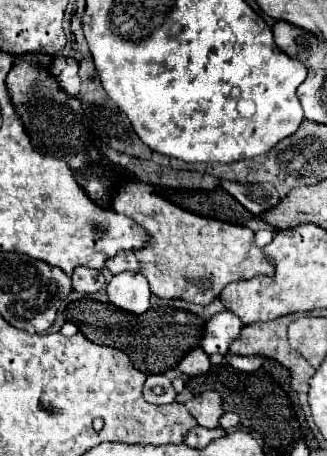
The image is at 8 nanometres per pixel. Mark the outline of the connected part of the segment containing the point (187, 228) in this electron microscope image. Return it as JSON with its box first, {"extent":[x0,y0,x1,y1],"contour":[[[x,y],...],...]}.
{"extent":[106,181,274,305],"contour":[[[124,181],[112,195],[112,211],[124,213],[130,219],[134,219],[144,231],[150,235],[150,245],[138,251],[120,251],[114,257],[106,261],[106,267],[116,275],[120,271],[134,271],[142,273],[150,281],[150,291],[162,299],[184,299],[190,303],[198,305],[208,305],[214,301],[220,291],[238,279],[250,279],[254,275],[272,275],[274,267],[268,263],[264,251],[256,247],[254,243],[254,231],[250,231],[244,225],[232,225],[226,221],[210,219],[210,217],[200,217],[194,215],[182,207],[176,207],[174,203],[168,203],[158,191],[154,191],[152,185],[146,183],[134,183],[134,181]]]}

